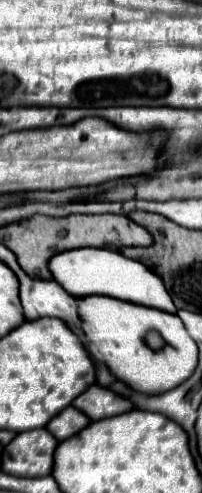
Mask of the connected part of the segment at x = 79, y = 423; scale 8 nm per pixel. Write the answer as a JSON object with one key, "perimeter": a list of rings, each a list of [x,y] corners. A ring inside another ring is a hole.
{"perimeter":[[[66,407],[64,411],[60,411],[60,413],[46,425],[46,429],[48,429],[58,441],[64,441],[64,439],[76,435],[78,431],[82,431],[86,425],[88,425],[86,415],[82,415],[82,413],[76,411],[74,407]]]}

